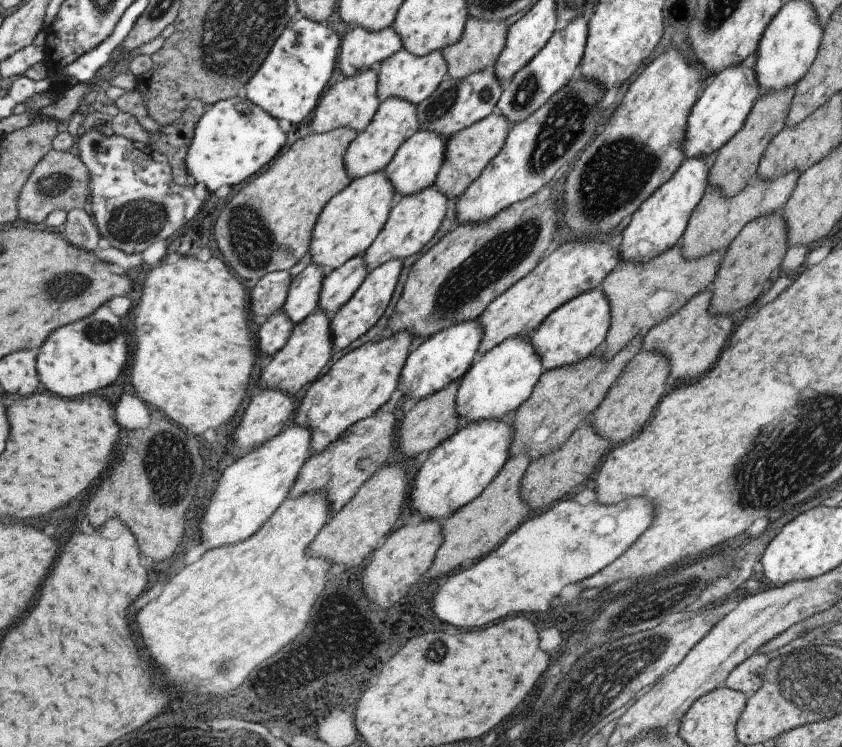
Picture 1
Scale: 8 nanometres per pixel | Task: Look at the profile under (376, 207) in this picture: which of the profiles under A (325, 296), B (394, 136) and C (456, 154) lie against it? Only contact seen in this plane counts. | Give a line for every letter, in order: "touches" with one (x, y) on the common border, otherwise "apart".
A: touches (342, 263)
B: touches (365, 174)
C: apart

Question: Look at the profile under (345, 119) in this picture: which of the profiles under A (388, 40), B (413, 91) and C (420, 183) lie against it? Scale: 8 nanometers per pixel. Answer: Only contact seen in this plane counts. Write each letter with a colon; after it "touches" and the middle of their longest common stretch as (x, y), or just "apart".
A: touches (360, 71)
B: touches (376, 86)
C: apart

